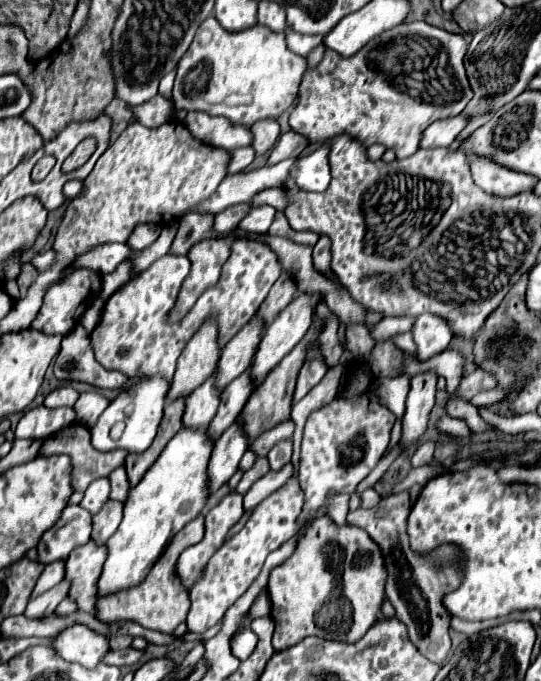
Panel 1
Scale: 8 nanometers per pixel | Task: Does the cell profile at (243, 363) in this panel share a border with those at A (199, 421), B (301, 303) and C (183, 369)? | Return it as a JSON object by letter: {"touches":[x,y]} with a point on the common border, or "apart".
{"A":{"touches":[214,385]},"B":{"touches":[256,349]},"C":{"touches":[217,362]}}

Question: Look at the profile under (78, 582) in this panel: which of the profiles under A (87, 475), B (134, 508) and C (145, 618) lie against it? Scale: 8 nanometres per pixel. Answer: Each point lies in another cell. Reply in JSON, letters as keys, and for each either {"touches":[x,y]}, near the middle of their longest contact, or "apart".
{"A":"apart","B":{"touches":[101,571]},"C":{"touches":[96,607]}}

